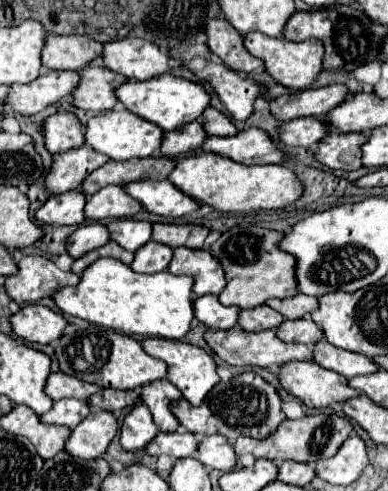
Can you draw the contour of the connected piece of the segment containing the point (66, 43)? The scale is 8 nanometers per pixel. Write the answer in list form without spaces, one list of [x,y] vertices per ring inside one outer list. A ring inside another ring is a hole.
[[[49,35],[43,47],[45,69],[83,71],[85,65],[99,59],[103,43],[87,35]]]

